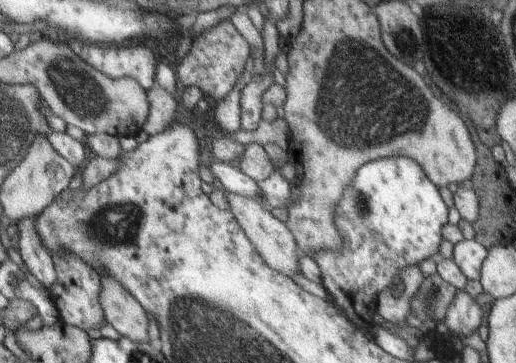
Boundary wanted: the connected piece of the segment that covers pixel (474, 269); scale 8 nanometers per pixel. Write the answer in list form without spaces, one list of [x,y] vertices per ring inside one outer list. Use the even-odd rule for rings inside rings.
[[[462,239],[453,245],[452,260],[466,280],[479,280],[481,264],[486,258],[486,249],[480,242]]]

